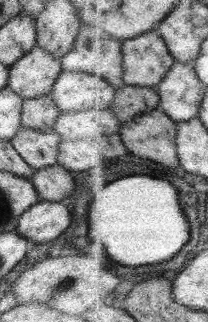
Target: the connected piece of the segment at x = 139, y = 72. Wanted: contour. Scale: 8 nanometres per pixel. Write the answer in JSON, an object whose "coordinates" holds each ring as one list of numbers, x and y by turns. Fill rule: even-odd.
{"coordinates":[[157,28,125,41,123,56,124,81,133,86,157,88,177,61]]}

